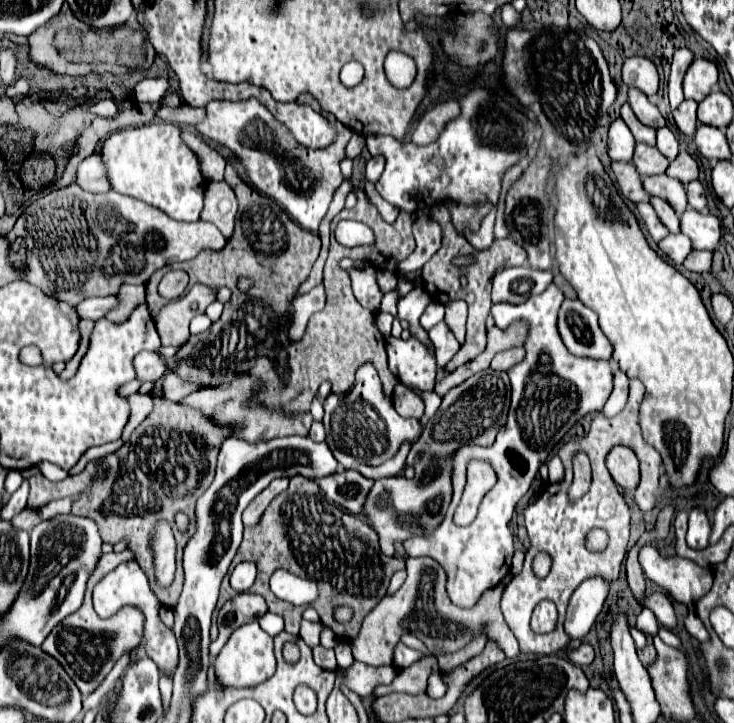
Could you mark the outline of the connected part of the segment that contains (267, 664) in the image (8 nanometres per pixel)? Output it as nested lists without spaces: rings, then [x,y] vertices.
[[[256,620],[242,624],[232,632],[224,648],[214,660],[214,672],[216,672],[216,684],[222,688],[254,688],[256,684],[262,684],[264,680],[272,678],[276,672],[276,658],[274,658],[274,644],[272,636],[268,636]]]

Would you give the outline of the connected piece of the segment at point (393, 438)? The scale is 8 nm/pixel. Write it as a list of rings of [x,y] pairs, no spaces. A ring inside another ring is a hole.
[[[366,364],[356,372],[356,382],[348,392],[330,394],[324,400],[324,428],[326,444],[344,468],[358,468],[360,464],[380,466],[394,458],[404,442],[414,444],[424,430],[418,418],[398,416],[392,400],[384,396],[378,372],[372,364]]]

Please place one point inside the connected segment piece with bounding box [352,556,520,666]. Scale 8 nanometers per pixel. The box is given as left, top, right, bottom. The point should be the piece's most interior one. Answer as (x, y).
(421, 607)

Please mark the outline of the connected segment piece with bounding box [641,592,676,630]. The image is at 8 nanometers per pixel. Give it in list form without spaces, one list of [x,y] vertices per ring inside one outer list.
[[[656,592],[656,594],[646,596],[641,602],[643,607],[650,608],[656,614],[660,626],[664,626],[668,630],[676,628],[676,616],[674,616],[672,604],[670,604],[666,594]]]

